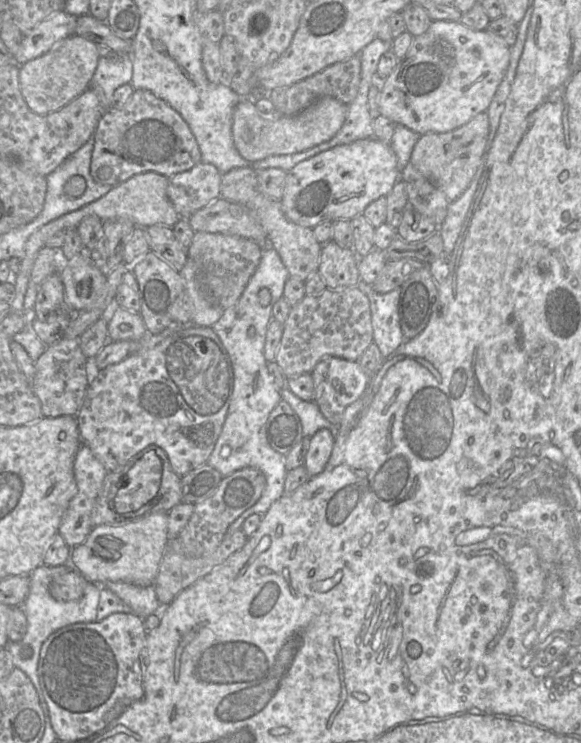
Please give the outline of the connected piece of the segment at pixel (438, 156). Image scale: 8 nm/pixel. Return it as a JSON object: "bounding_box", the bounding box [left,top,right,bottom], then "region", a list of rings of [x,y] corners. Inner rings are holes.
{"bounding_box":[410,111,489,202],"region":[[[485,111],[455,130],[421,135],[413,148],[410,162],[452,202],[462,195],[473,180],[485,153],[489,130],[489,115]]]}

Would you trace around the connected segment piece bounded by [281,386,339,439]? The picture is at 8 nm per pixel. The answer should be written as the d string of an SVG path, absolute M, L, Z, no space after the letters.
M286 386L281 389L281 397L298 415L303 436L311 438L318 430L326 428L336 439L339 433L339 425L330 423L315 402L300 399Z

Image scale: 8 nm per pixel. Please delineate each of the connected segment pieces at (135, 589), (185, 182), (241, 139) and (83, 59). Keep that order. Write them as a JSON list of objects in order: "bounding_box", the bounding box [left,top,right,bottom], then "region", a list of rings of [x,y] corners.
[{"bounding_box":[105,582,163,619],"region":[[[114,582],[105,587],[124,601],[131,608],[132,613],[142,619],[162,610],[163,605],[157,599],[155,584],[139,586],[128,582]]]},{"bounding_box":[167,162,221,219],"region":[[[203,162],[169,177],[167,196],[180,218],[188,219],[221,197],[221,178],[214,165]]]},{"bounding_box":[233,96,348,162],"region":[[[325,96],[298,114],[270,118],[259,113],[254,99],[242,98],[233,111],[233,142],[240,155],[252,162],[273,155],[302,152],[330,140],[341,129],[347,111],[348,104]]]},{"bounding_box":[20,35,99,116],"region":[[[73,35],[56,43],[44,55],[21,65],[20,91],[28,108],[41,116],[61,110],[90,87],[99,58],[95,43]]]}]

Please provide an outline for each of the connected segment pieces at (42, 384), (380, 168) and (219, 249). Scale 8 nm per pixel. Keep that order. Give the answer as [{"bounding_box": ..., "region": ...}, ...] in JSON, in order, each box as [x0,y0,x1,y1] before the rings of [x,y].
[{"bounding_box":[32,338,88,418],"region":[[[62,338],[46,348],[35,362],[32,383],[32,390],[41,402],[43,417],[56,418],[65,415],[76,417],[88,388],[86,363],[87,358],[80,348],[79,339]]]},{"bounding_box":[281,137,401,228],"region":[[[376,137],[359,139],[303,160],[287,172],[286,185],[281,199],[283,211],[292,222],[314,228],[323,221],[351,220],[364,212],[365,208],[381,196],[387,196],[401,178],[396,154],[388,143]]]},{"bounding_box":[187,232,262,310],"region":[[[195,232],[187,255],[196,264],[204,292],[225,310],[235,305],[242,295],[260,263],[262,249],[255,241],[237,235]]]}]

